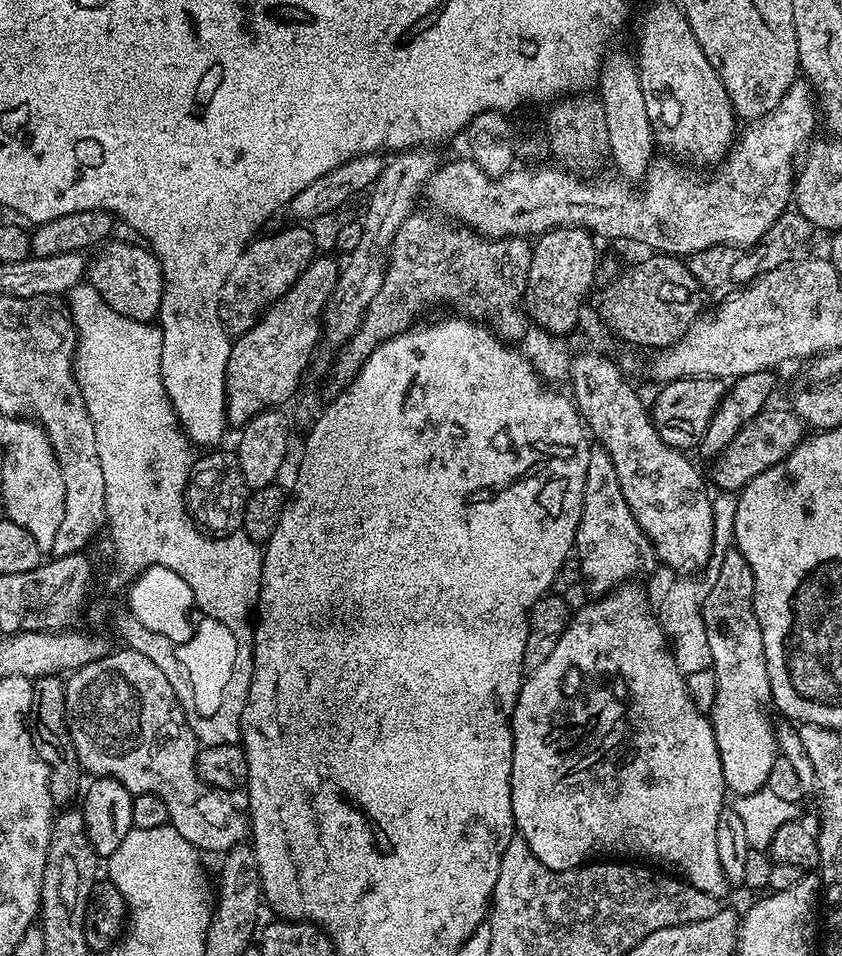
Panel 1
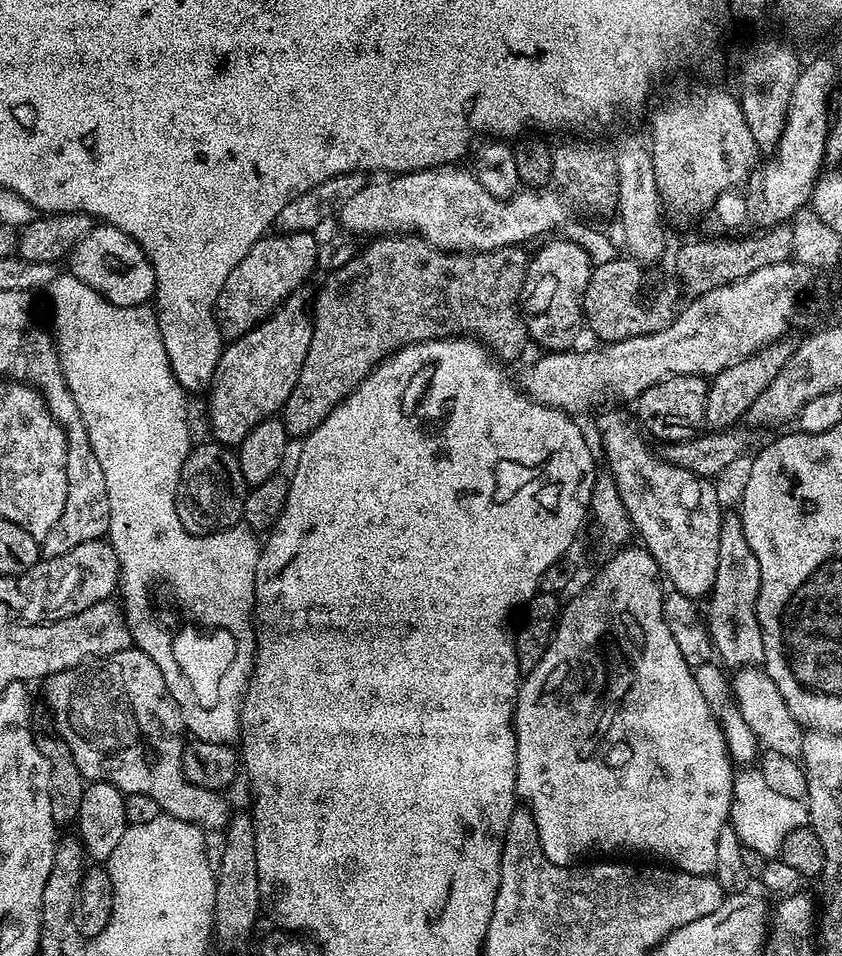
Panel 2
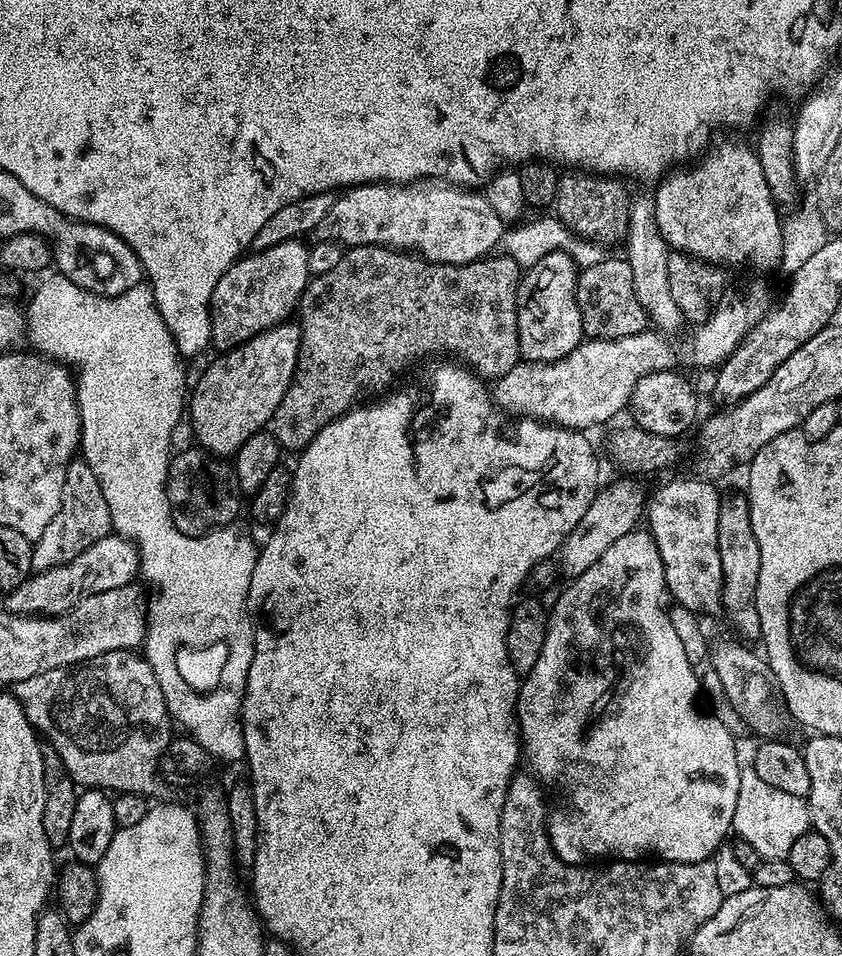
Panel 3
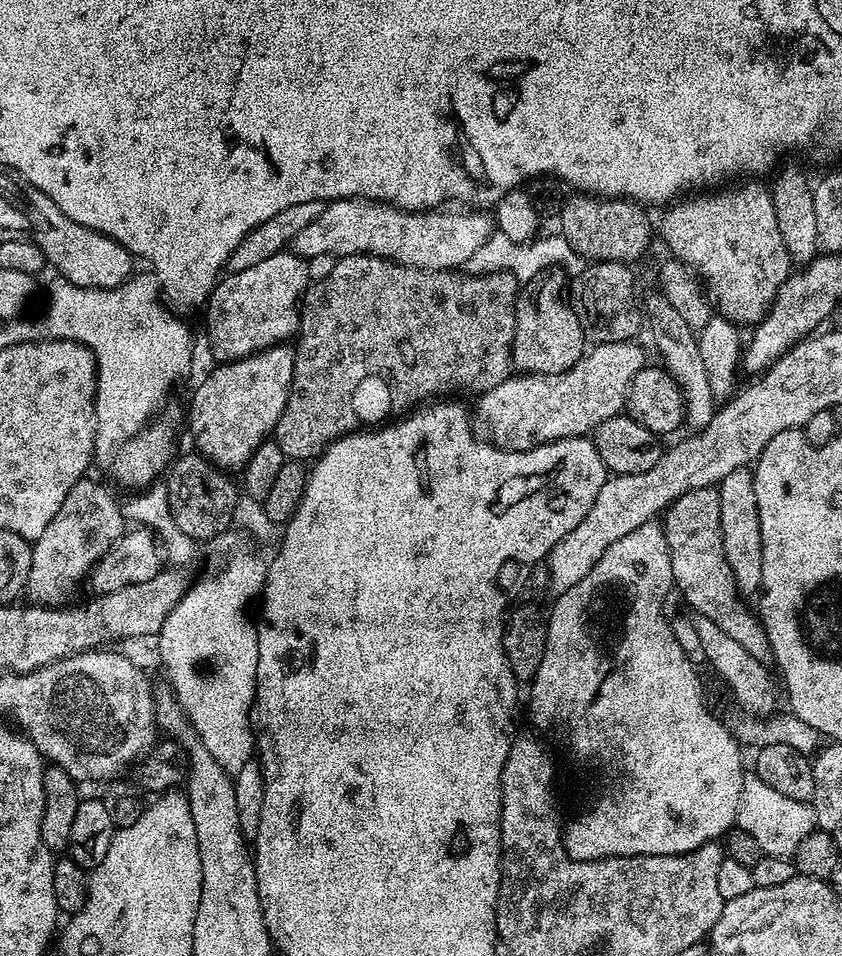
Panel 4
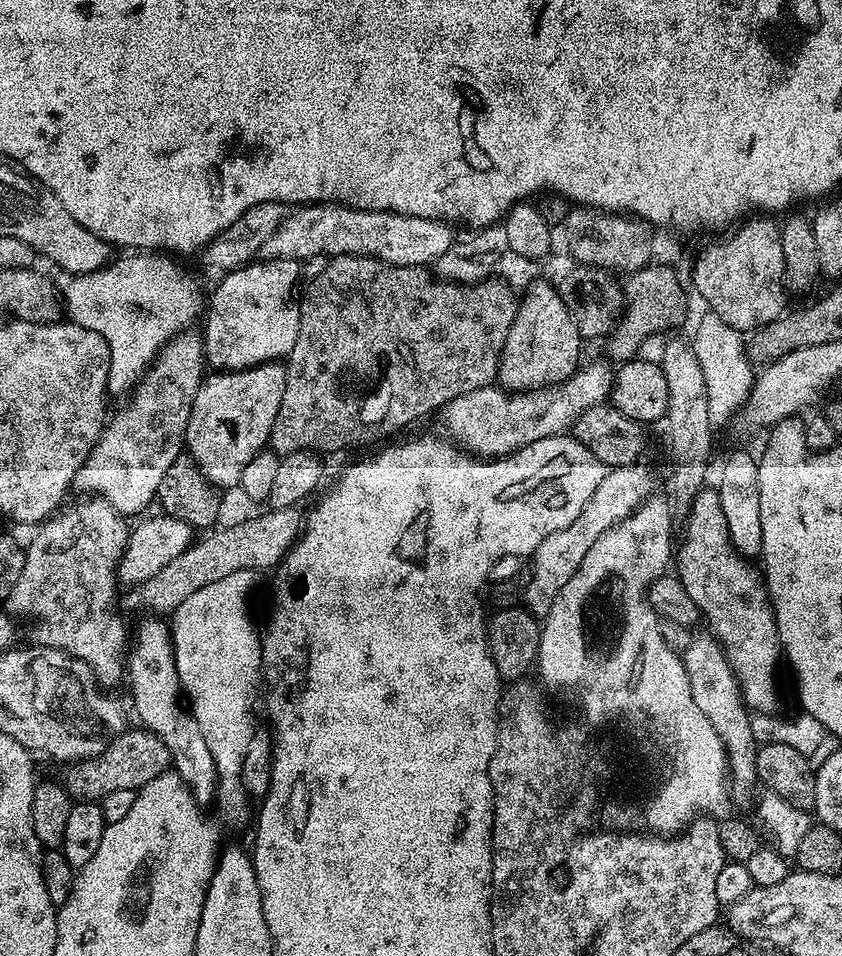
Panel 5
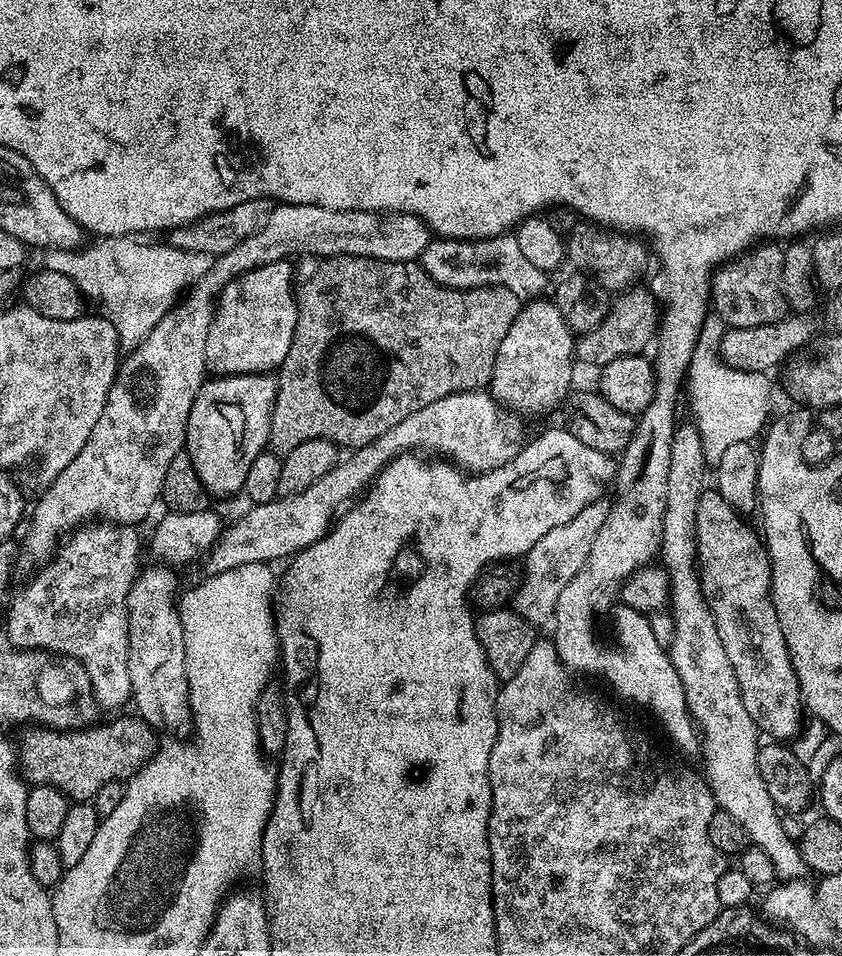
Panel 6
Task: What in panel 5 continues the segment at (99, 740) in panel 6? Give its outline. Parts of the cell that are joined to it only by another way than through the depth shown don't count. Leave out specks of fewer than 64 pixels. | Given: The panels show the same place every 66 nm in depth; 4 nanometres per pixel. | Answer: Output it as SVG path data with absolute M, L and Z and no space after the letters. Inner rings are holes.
M132 726L123 732L123 734L117 736L105 748L103 756L72 762L65 768L68 768L64 772L64 777L62 777L65 790L77 801L99 802L103 800L106 794L110 794L110 790L130 790L131 788L139 790L146 787L154 778L158 778L172 768L172 755L170 754L170 750L166 750L166 742L162 742L162 738L158 738L143 726Z

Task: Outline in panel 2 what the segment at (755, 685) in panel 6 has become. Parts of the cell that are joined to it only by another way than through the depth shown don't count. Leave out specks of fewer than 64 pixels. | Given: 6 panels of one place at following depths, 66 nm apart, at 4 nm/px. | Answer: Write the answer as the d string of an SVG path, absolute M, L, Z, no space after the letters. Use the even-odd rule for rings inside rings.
M604 412L597 418L596 428L600 431L600 444L604 447L605 458L608 459L607 471L616 479L618 494L626 506L633 529L638 533L638 540L640 536L639 543L648 549L657 569L663 575L664 572L668 575L671 587L683 596L707 597L715 584L718 569L719 528L722 519L720 496L712 485L715 483L711 479L696 476L690 470L666 462L655 451L651 452L647 444L649 441L642 435L641 429L633 424L628 421L624 412Z

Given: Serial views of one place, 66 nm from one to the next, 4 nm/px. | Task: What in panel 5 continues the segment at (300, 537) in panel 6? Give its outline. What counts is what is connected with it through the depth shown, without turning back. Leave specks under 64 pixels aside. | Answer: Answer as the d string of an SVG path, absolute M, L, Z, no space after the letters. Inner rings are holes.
M600 360L587 364L577 368L563 384L554 384L550 388L510 392L499 386L489 386L454 398L442 409L447 435L477 458L499 458L511 456L519 448L528 448L542 438L567 433L590 406L603 404L612 395L613 365L603 364ZM299 507L264 510L261 516L256 516L253 520L232 524L221 532L213 531L208 534L213 536L208 536L205 540L197 539L191 548L186 549L178 558L174 558L174 562L162 566L158 574L154 574L149 580L139 581L132 586L136 588L130 589L125 596L123 593L123 607L125 609L128 607L132 612L171 614L178 606L182 606L182 602L186 602L190 594L202 590L202 586L210 586L210 582L218 582L218 578L230 578L230 574L247 568L275 569L300 538L302 531L300 511Z

